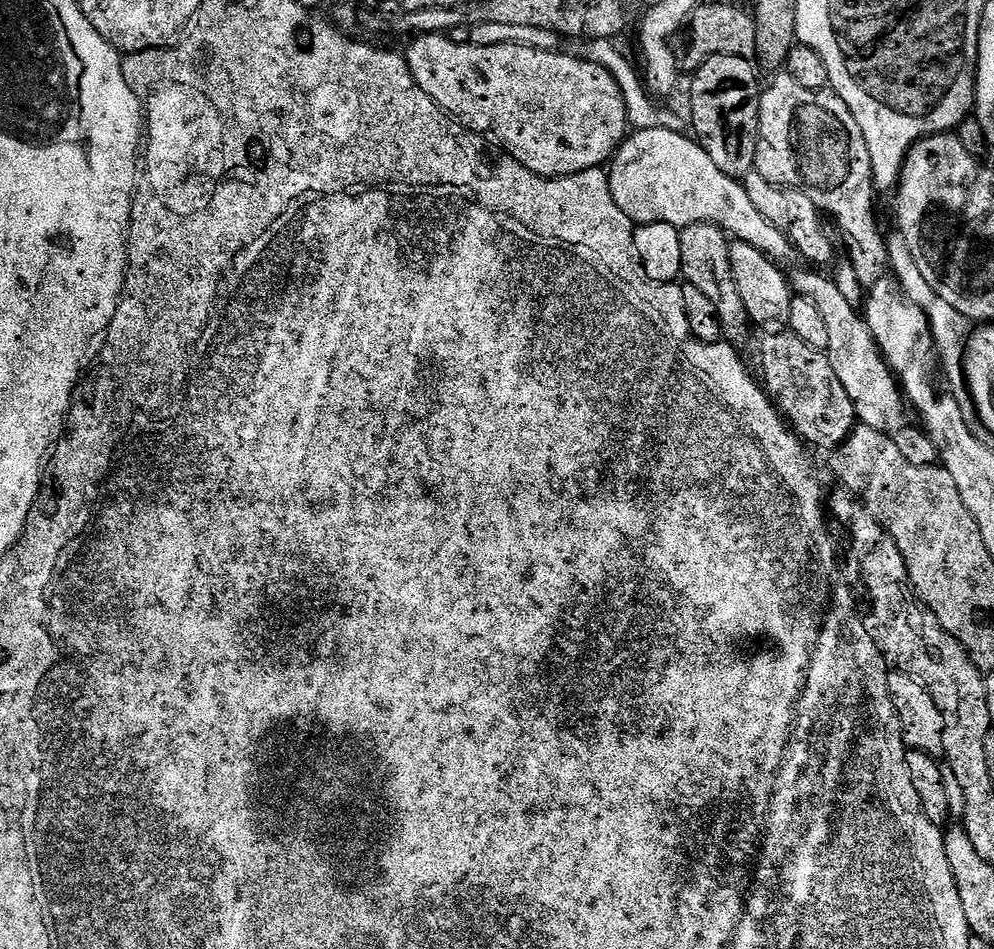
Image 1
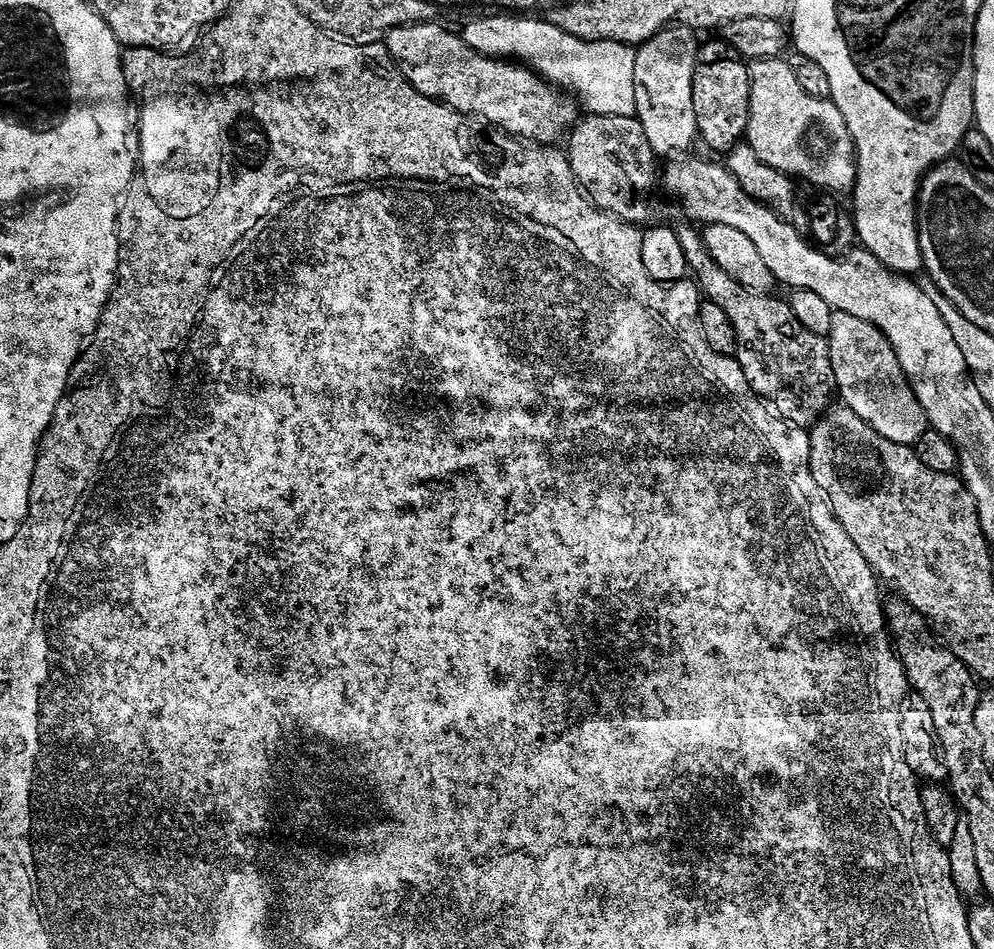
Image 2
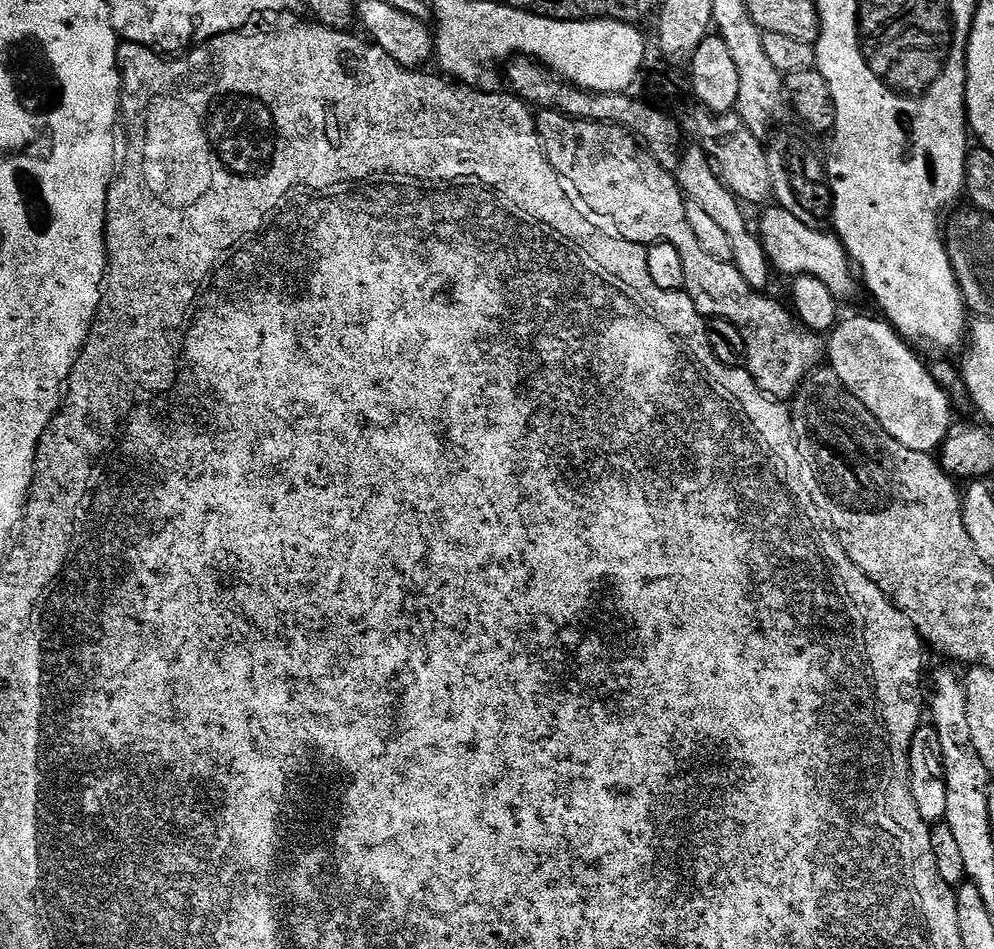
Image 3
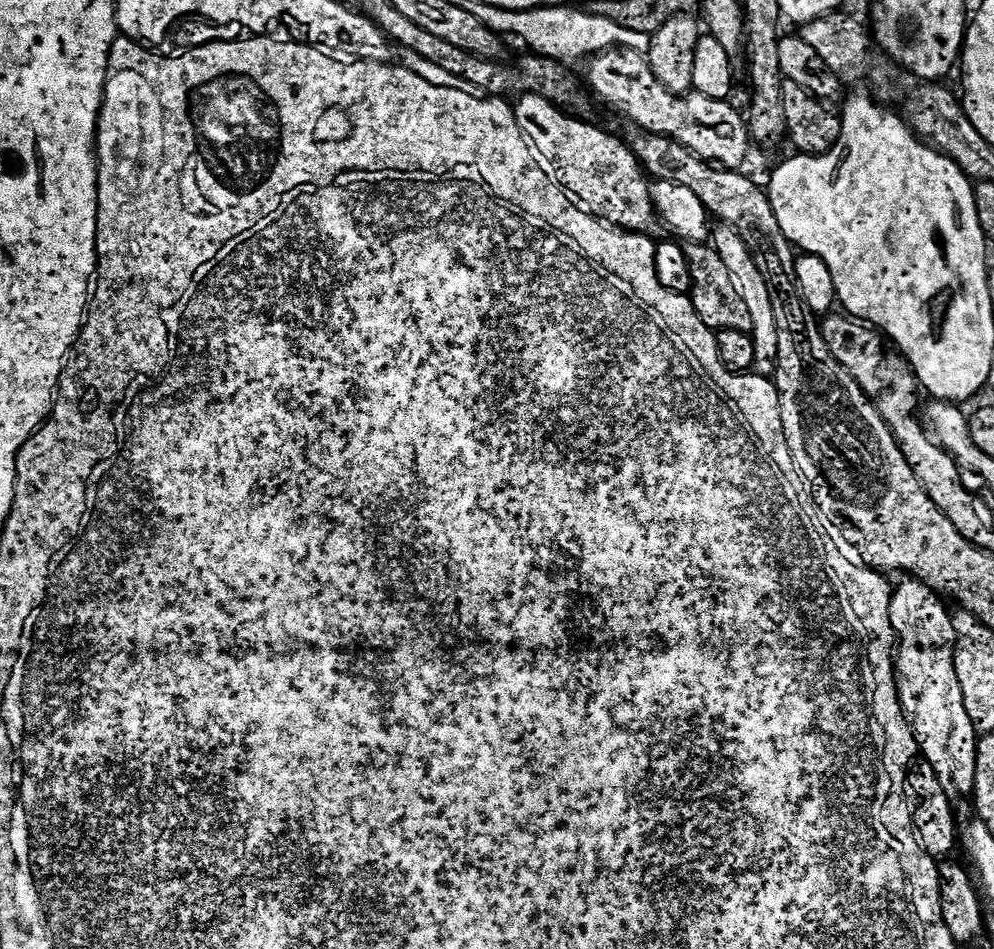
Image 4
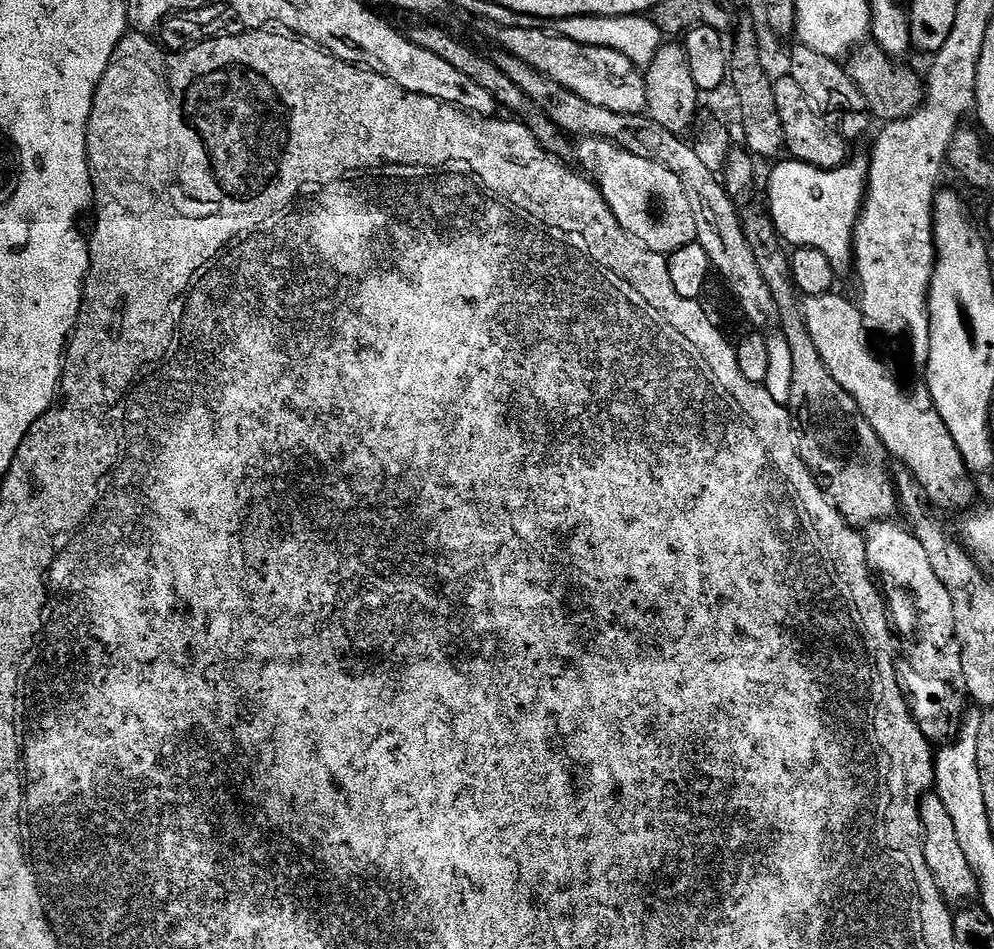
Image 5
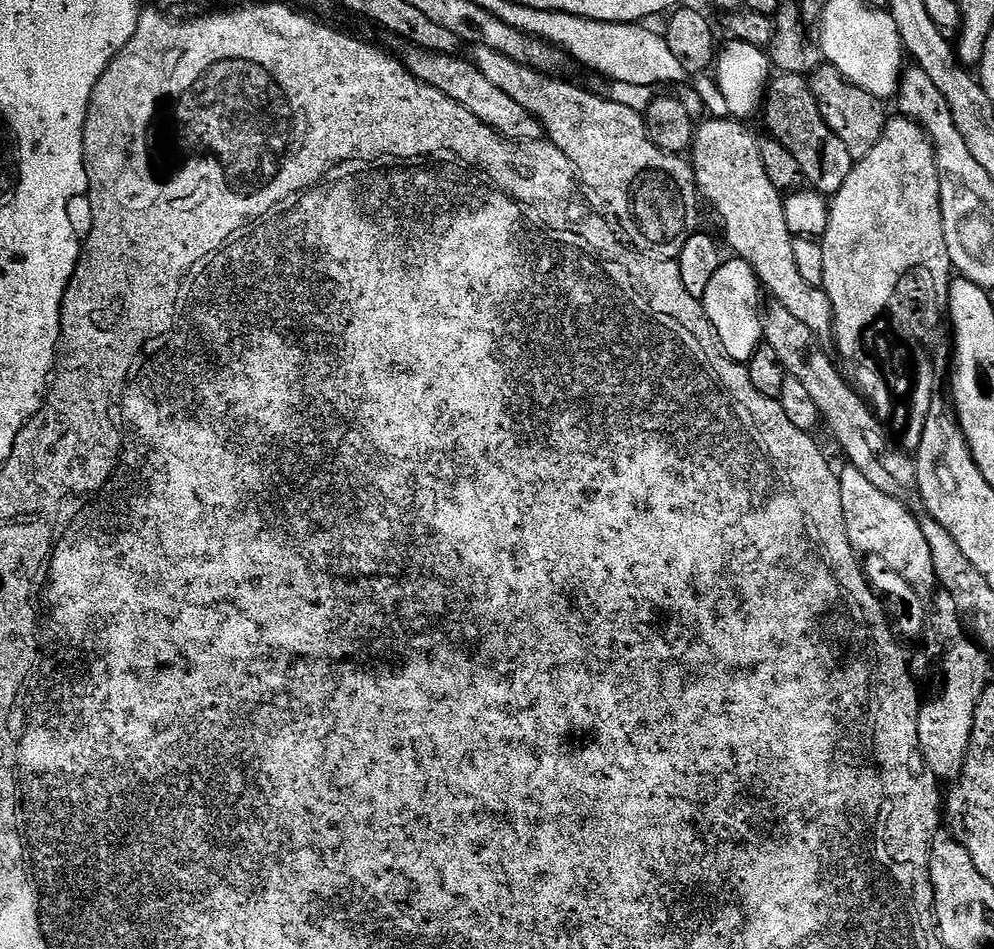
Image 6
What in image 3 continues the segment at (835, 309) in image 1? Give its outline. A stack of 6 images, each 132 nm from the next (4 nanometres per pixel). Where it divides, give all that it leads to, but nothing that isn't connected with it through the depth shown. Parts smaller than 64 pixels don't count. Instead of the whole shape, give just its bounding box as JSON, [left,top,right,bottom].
[826,316,954,453]

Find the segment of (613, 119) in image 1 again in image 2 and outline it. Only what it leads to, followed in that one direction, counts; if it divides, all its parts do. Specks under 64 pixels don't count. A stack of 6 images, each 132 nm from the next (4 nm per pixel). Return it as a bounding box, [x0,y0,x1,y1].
[386,22,578,146]

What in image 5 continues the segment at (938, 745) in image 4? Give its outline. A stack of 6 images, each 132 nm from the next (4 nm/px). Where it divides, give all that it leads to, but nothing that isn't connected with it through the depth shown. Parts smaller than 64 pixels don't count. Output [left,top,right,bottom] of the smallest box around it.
[864,518,968,742]

